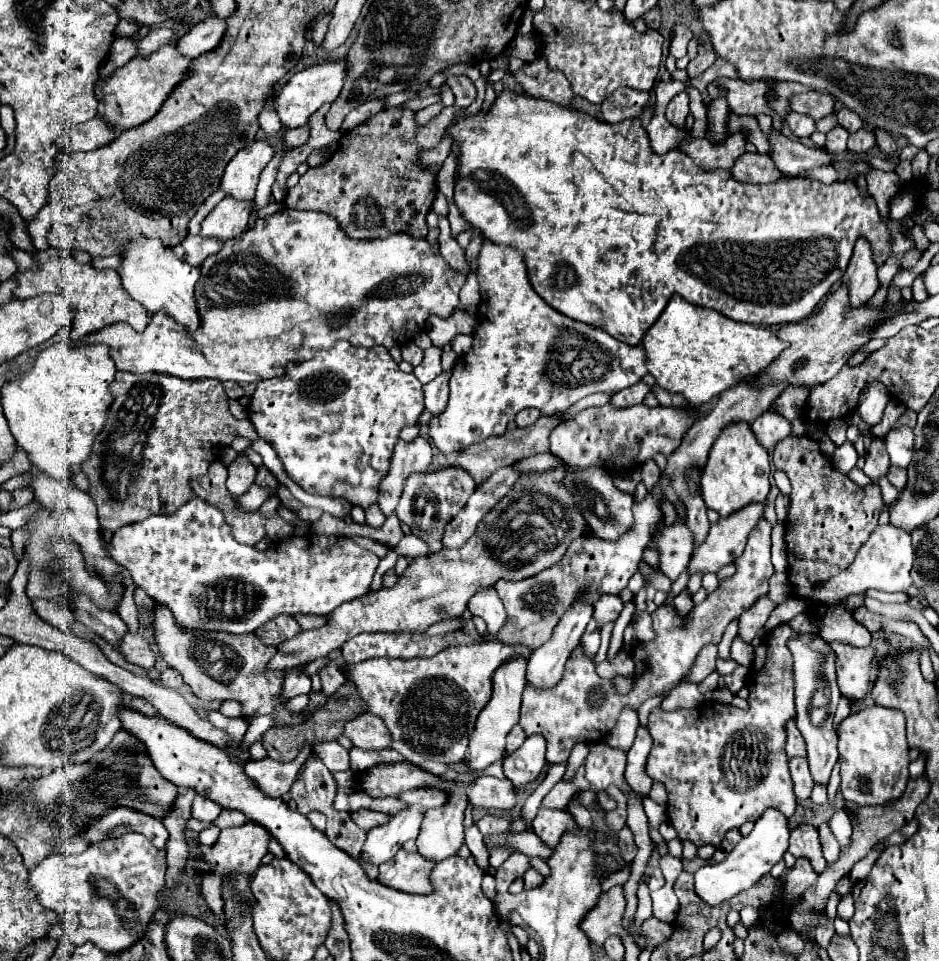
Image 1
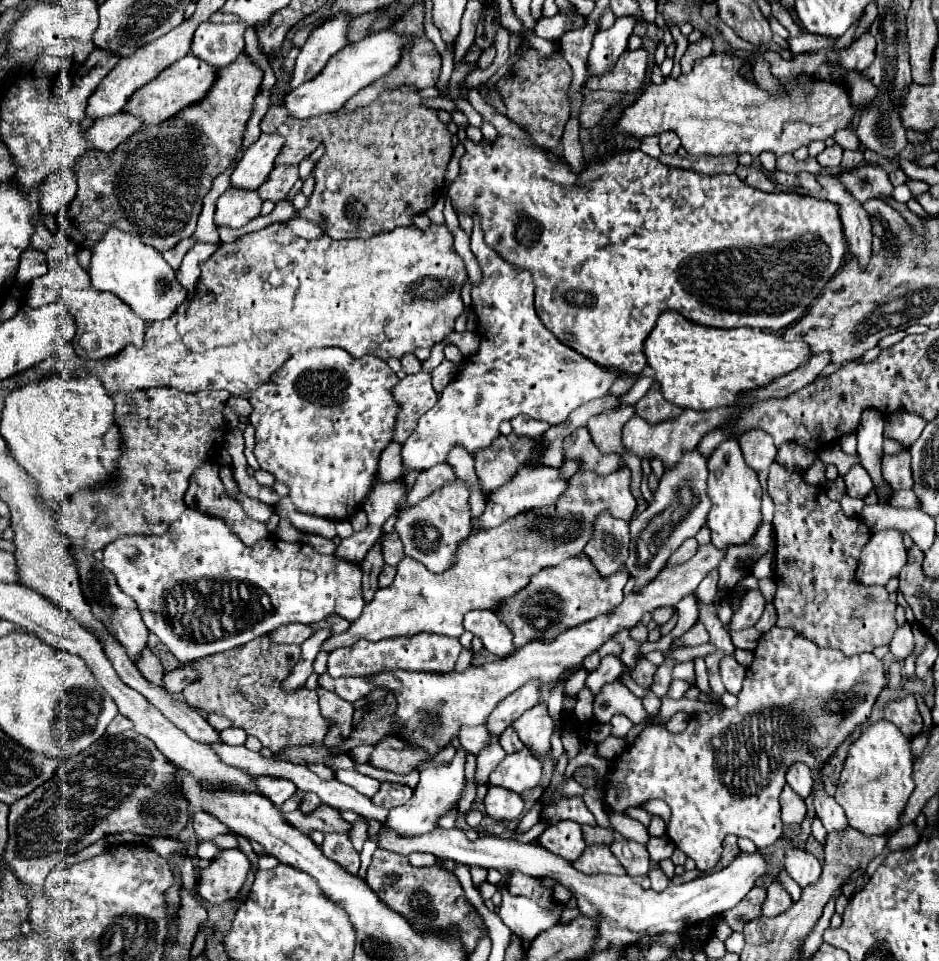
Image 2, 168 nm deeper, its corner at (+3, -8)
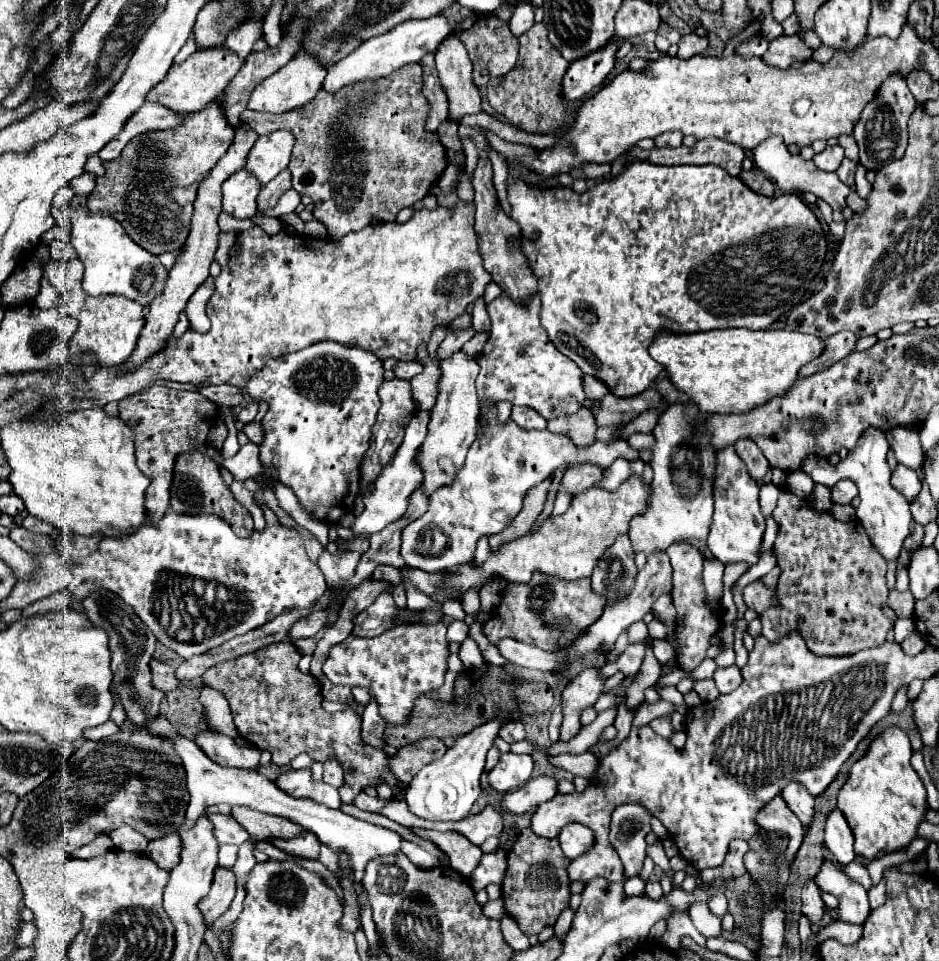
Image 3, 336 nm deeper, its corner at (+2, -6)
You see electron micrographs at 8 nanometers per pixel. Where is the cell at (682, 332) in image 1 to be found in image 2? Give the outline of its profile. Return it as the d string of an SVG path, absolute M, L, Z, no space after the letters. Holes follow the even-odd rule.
M668 310L658 318L644 342L644 354L648 366L654 370L654 380L660 384L664 400L692 410L732 406L740 392L766 386L772 378L788 374L808 360L804 342L786 342L780 336L752 328L718 330L700 326L680 316L676 310Z

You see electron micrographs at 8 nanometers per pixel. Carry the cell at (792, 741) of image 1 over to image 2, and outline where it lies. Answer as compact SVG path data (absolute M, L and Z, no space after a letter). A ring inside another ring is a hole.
M798 762L792 764L790 770L786 772L786 782L790 784L790 788L794 788L794 792L798 792L802 798L808 798L812 792L812 776L806 764Z

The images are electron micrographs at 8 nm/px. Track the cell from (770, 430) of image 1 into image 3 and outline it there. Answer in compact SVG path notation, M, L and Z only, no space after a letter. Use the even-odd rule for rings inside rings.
M743 438L735 444L735 450L739 454L739 458L745 462L749 474L753 480L763 480L765 474L769 472L769 466L767 466L767 460L763 458L761 450L755 446L755 442L751 442L749 438Z

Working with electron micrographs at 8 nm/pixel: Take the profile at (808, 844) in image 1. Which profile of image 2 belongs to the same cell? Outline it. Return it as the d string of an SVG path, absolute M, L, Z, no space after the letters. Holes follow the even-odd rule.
M792 846L786 850L786 872L800 884L800 888L806 888L810 882L814 884L822 872L822 866L818 858L804 848Z

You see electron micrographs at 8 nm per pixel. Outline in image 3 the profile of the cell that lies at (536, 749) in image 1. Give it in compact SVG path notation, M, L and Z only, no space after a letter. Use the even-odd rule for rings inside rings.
M503 754L497 766L489 772L489 784L497 792L507 792L523 786L533 772L533 758L529 754Z

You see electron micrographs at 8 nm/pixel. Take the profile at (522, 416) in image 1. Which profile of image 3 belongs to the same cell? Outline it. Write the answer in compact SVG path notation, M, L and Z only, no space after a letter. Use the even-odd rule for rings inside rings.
M513 406L513 412L511 412L511 420L517 424L517 426L521 426L521 428L525 428L525 430L543 430L545 426L547 426L547 420L539 414L539 412L535 412L535 410L531 410L531 408L525 408L525 406Z

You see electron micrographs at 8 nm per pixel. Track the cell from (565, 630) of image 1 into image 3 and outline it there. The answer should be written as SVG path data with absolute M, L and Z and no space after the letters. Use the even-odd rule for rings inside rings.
M493 718L493 722L477 726L471 734L459 738L441 760L427 764L411 780L411 788L407 786L405 790L405 802L409 810L425 820L463 820L481 794L479 778L485 768L485 754L493 746L493 740L499 734L503 722L503 718Z

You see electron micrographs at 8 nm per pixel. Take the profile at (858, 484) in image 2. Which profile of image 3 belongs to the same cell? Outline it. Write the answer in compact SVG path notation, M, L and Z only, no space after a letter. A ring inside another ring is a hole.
M841 480L831 488L831 502L833 504L849 504L855 496L857 496L857 490L855 490L853 482Z

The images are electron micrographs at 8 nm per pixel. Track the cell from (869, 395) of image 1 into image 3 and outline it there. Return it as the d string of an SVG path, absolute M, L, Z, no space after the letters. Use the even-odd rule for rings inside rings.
M869 430L867 434L863 434L859 438L855 450L849 452L849 456L845 460L841 460L835 468L827 460L811 456L803 464L803 472L809 474L815 480L815 484L823 484L829 488L832 488L840 480L853 480L857 484L859 498L861 498L861 504L857 506L855 516L863 524L871 544L879 550L879 554L885 560L897 560L899 552L903 548L903 540L909 536L909 524L913 522L913 518L911 518L909 502L903 498L903 494L899 494L889 484L891 468L885 460L887 450L889 450L889 444L885 440L885 434L881 430Z

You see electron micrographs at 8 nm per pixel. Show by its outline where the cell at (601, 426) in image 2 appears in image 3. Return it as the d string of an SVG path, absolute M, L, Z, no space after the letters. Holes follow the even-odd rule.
M587 408L577 410L571 416L563 416L563 418L555 418L547 422L547 430L553 434L563 434L567 436L575 446L589 446L595 438L595 418Z

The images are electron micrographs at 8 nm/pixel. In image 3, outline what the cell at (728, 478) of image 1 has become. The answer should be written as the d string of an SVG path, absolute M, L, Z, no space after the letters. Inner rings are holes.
M727 446L717 452L717 476L715 476L713 500L715 500L715 512L711 532L707 538L711 554L723 564L733 562L745 562L749 566L757 564L765 532L765 518L759 508L759 486L747 474L743 460L737 458L733 446Z

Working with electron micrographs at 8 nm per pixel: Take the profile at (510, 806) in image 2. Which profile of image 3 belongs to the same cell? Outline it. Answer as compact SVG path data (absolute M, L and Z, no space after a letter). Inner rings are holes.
M535 776L523 788L509 792L503 798L503 810L511 814L525 814L557 794L557 780L549 776Z

